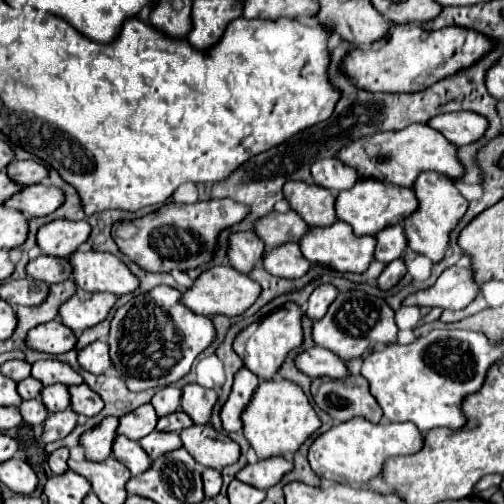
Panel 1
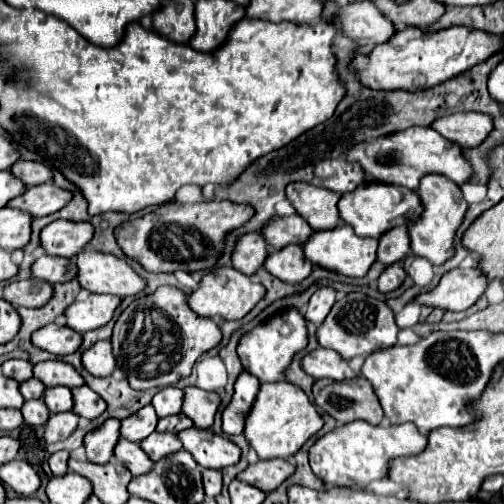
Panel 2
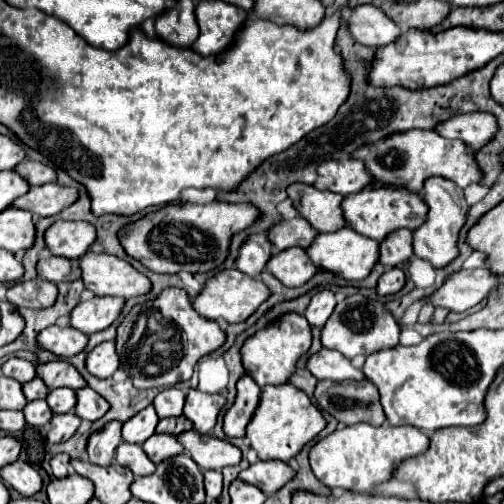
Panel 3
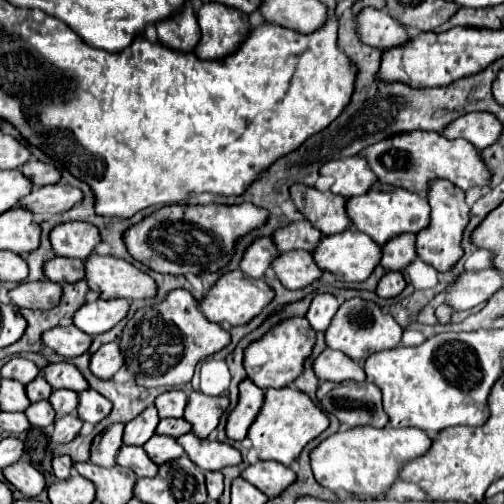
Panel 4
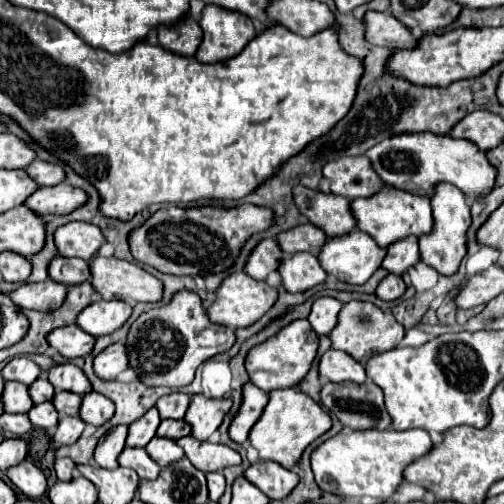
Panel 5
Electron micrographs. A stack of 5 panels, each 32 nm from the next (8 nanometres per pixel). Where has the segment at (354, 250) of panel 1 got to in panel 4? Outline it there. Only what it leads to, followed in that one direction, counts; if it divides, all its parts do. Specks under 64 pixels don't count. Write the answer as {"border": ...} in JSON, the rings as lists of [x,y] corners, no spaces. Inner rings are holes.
{"border":[[[346,228],[344,232],[338,234],[330,234],[330,236],[322,236],[318,246],[310,252],[314,262],[322,268],[332,272],[338,280],[346,280],[346,282],[364,282],[372,270],[376,268],[376,264],[380,262],[380,246],[366,234],[356,232],[354,228]]]}

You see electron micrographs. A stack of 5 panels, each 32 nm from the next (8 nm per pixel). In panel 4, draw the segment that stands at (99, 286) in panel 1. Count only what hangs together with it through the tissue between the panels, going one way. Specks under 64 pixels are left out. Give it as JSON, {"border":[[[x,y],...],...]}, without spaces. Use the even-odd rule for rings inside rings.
{"border":[[[92,254],[84,260],[84,280],[100,298],[150,298],[156,294],[154,280],[126,260]]]}

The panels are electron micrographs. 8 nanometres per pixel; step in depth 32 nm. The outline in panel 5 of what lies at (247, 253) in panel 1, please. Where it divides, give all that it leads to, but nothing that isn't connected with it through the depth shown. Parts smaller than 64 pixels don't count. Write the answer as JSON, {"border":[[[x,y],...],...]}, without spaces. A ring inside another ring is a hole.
{"border":[[[266,238],[266,240],[260,240],[254,246],[254,250],[250,252],[250,256],[244,264],[244,272],[248,276],[252,276],[254,280],[266,280],[268,272],[276,270],[280,260],[282,260],[282,252],[280,252],[276,240]]]}

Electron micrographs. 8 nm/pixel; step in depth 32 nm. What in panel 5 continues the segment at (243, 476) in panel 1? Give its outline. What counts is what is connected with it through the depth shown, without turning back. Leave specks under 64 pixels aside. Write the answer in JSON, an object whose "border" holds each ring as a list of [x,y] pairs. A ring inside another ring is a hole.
{"border":[[[258,460],[244,472],[244,476],[252,480],[252,484],[260,488],[270,500],[284,498],[298,484],[298,476],[278,462]]]}

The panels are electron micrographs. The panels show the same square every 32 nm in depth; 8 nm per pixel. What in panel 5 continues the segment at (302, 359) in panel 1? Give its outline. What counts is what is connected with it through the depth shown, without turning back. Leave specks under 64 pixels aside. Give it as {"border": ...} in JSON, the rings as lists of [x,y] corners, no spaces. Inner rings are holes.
{"border":[[[328,350],[318,358],[318,376],[322,382],[364,382],[366,372],[360,362],[340,350]]]}

